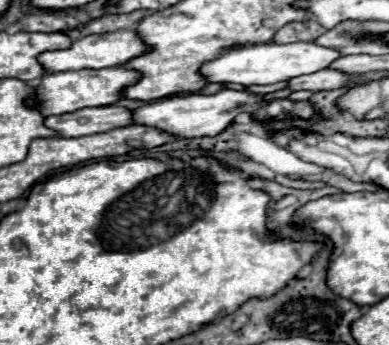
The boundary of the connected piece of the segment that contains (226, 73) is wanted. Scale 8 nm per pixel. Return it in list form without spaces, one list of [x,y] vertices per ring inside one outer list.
[[[294,42],[294,44],[258,44],[258,46],[246,46],[228,50],[216,60],[206,62],[202,66],[202,74],[210,82],[228,82],[228,84],[242,84],[242,86],[254,86],[254,84],[276,84],[286,82],[296,76],[314,74],[324,68],[328,68],[334,60],[342,58],[338,50],[324,48],[316,42]]]

